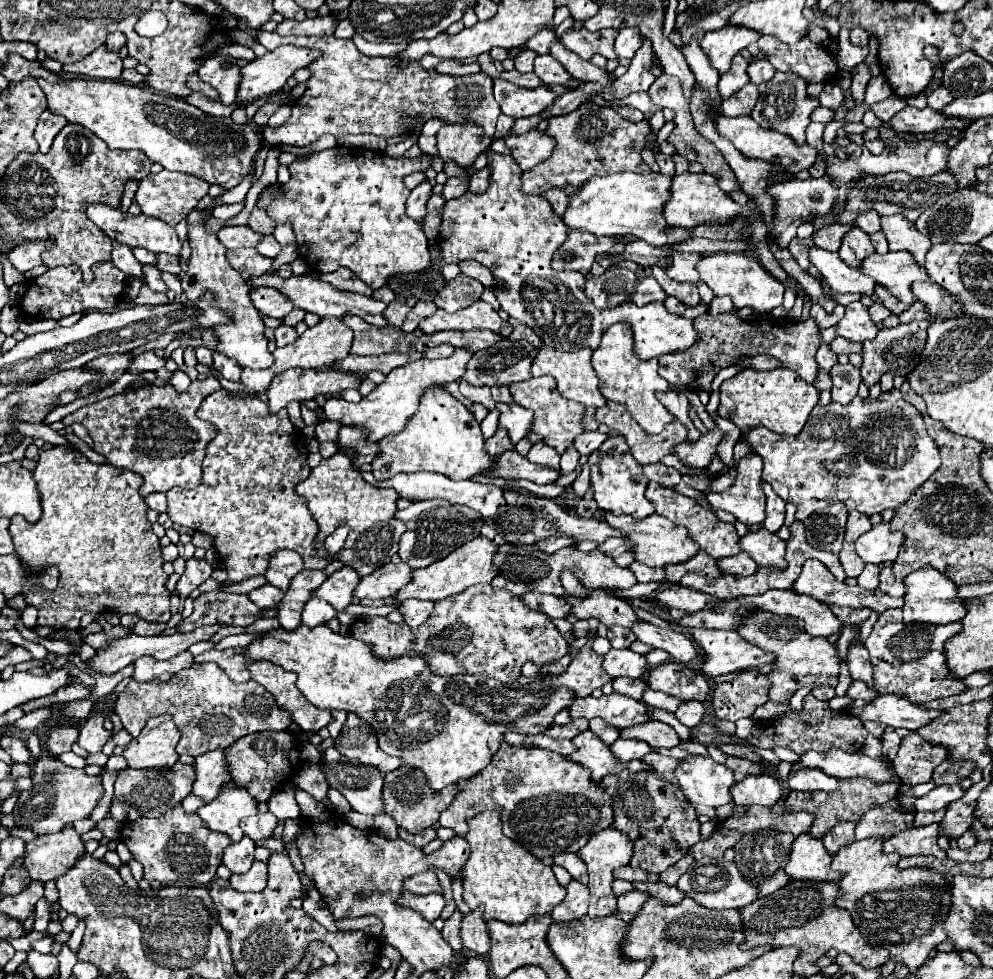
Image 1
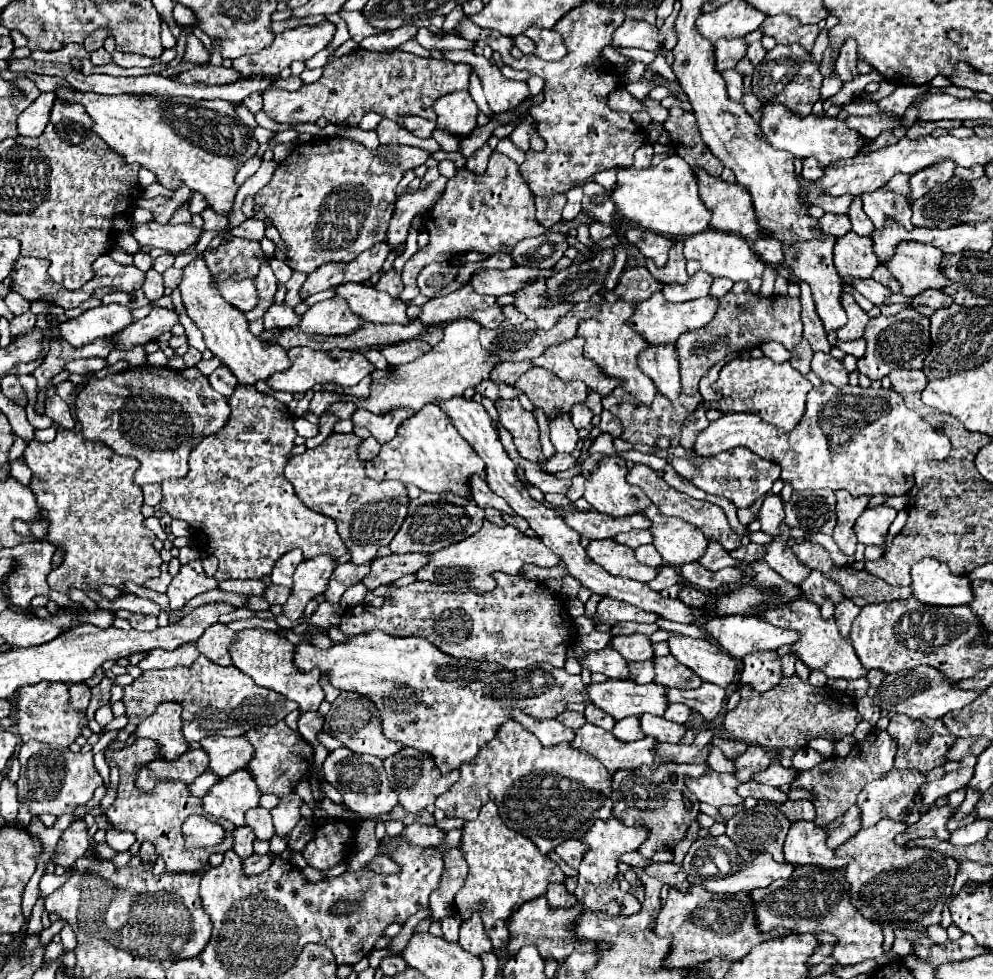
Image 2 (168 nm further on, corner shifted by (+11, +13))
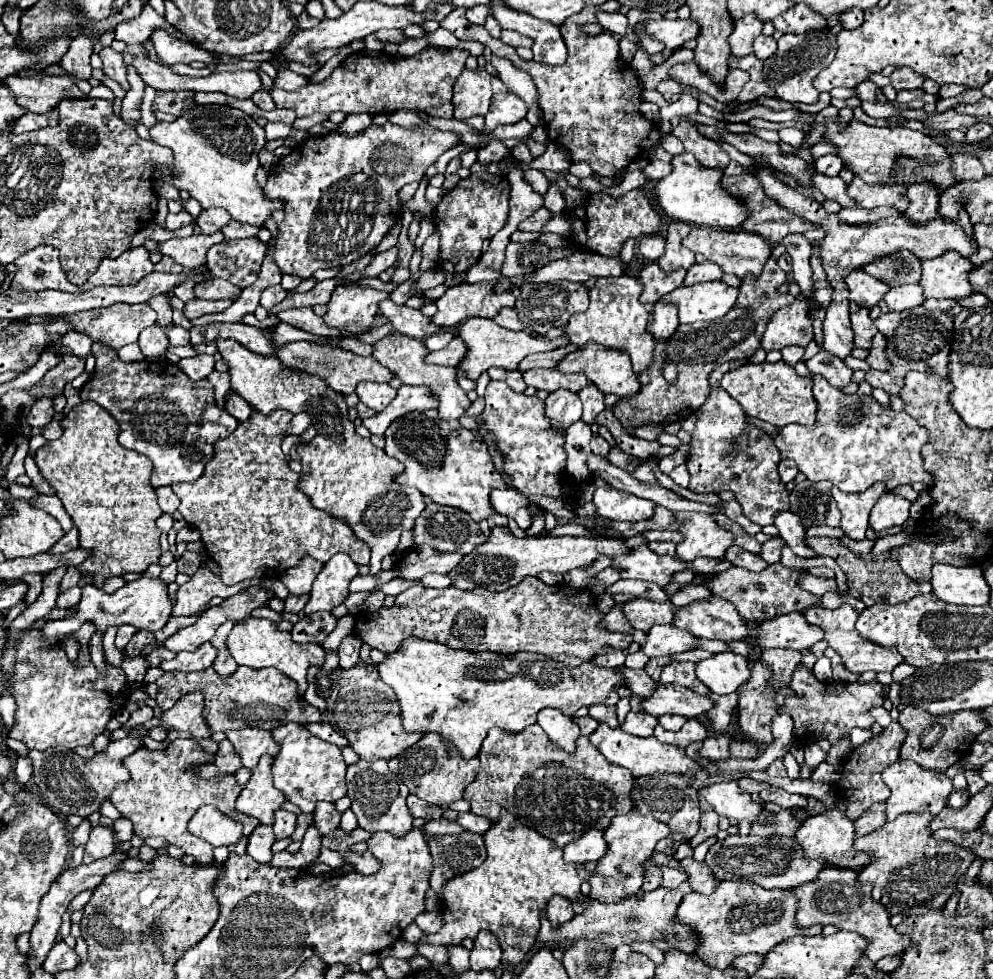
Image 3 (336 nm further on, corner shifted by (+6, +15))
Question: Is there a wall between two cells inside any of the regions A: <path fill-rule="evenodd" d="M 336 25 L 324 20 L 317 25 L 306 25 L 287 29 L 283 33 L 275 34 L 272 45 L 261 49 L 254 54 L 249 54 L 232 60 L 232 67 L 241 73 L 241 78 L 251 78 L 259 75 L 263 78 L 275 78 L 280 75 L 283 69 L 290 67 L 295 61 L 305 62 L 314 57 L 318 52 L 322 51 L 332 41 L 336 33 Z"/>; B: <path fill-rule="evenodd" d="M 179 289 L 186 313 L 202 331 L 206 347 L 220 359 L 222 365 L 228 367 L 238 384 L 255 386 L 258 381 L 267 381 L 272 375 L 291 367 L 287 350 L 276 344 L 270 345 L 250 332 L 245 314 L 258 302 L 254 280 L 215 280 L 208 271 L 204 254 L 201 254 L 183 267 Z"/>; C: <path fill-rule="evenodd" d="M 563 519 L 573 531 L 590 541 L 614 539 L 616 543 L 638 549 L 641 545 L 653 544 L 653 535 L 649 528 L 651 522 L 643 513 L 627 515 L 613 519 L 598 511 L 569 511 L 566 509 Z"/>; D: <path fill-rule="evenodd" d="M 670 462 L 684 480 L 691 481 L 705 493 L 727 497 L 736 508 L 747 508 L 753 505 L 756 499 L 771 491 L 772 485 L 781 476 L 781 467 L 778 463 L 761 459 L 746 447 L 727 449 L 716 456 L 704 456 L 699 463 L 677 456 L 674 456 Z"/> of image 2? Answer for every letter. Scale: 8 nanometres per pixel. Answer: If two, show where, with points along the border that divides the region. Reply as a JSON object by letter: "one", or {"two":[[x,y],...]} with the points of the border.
{"A":"one","B":{"two":[[215,280],[213,285],[219,295],[244,314]]},"C":{"two":[[648,530],[632,529],[626,532],[619,532],[613,538]]},"D":"one"}

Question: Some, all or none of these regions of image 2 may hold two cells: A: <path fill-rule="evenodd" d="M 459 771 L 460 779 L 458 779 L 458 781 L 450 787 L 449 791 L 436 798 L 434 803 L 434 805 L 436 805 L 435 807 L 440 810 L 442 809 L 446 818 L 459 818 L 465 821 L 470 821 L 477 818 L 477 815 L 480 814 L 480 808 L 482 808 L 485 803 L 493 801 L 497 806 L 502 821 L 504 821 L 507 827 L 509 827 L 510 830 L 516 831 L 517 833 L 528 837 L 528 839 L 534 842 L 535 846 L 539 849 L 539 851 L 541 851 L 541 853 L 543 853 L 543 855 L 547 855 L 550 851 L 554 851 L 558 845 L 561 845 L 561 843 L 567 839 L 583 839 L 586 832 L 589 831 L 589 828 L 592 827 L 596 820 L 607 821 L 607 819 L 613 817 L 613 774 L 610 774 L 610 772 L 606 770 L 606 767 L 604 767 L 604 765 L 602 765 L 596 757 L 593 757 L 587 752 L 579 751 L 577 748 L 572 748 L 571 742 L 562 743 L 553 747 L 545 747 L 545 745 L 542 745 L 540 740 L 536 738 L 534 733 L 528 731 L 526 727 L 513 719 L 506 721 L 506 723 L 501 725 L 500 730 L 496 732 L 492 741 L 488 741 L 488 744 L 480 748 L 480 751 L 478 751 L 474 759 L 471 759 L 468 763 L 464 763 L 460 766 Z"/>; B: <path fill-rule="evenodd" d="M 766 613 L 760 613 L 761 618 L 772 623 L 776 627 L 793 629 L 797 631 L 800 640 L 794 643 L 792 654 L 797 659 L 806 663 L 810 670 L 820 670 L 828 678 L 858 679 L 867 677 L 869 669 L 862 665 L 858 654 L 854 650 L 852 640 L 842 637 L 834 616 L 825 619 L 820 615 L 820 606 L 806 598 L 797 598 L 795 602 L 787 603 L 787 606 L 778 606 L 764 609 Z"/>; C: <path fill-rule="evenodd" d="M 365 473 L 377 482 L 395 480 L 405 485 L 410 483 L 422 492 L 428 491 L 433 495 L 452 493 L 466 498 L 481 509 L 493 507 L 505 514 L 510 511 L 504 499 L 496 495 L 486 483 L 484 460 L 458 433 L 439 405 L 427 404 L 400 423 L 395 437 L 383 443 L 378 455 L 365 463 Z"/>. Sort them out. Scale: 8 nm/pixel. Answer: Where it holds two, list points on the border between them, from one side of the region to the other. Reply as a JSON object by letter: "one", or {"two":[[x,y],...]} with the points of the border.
{"A":"one","B":"one","C":{"two":[[484,478],[474,474],[469,479],[468,486],[471,499]]}}

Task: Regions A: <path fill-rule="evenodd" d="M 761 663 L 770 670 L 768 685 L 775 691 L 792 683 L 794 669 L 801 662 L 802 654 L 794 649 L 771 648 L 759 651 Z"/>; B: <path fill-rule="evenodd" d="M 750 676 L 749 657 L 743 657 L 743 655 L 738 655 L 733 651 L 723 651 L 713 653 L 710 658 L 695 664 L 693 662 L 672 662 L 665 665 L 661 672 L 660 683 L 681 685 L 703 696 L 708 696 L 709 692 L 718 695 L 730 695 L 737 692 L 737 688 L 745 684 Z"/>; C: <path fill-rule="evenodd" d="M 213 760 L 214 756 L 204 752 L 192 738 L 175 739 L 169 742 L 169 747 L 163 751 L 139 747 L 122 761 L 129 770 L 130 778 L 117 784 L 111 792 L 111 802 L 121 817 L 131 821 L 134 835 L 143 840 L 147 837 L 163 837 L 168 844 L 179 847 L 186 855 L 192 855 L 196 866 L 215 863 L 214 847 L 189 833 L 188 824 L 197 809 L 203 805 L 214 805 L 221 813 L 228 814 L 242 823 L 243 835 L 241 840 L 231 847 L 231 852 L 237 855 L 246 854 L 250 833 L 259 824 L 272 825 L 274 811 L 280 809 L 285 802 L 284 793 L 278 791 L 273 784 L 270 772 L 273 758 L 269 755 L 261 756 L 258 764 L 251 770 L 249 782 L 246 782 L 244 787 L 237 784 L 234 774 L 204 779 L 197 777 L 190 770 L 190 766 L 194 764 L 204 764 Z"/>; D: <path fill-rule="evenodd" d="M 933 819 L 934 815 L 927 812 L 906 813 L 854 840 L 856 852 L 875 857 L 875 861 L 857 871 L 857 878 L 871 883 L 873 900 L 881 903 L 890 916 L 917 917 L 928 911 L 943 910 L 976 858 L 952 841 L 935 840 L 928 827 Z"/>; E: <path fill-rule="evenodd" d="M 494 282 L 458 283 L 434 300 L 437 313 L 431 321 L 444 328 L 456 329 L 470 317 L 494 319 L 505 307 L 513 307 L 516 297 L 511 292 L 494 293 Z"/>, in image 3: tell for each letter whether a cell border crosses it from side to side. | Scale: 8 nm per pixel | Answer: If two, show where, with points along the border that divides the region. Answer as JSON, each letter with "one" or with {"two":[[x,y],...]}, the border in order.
{"A":"one","B":{"two":[[694,664],[694,673],[710,691]]},"C":{"two":[[242,787],[237,793],[233,807],[245,815],[253,816],[260,823]]},"D":"one","E":"one"}

